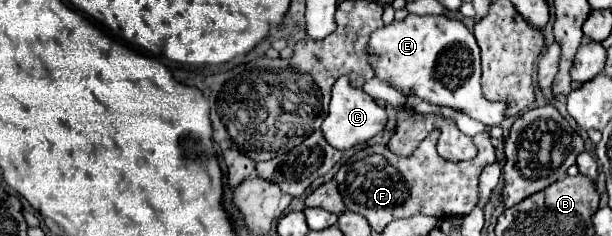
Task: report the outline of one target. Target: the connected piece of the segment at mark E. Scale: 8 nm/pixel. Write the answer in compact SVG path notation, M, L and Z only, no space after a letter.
M416 16L394 20L370 34L368 62L374 74L404 96L418 96L434 106L450 106L464 114L498 126L506 118L506 102L488 102L480 92L480 48L474 34L456 18Z

